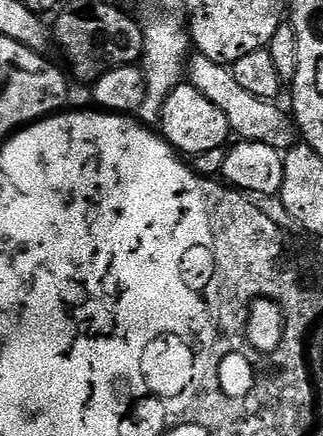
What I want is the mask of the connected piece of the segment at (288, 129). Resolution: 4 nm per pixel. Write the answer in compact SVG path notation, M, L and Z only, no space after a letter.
M200 54L189 57L186 65L186 76L188 83L208 102L212 102L228 118L228 126L231 133L239 141L264 142L264 146L272 146L279 150L289 150L296 143L296 125L291 113L281 108L281 103L256 98L256 94L248 94L241 86L236 86L236 78L233 71L225 64L212 62L212 58L204 58Z

